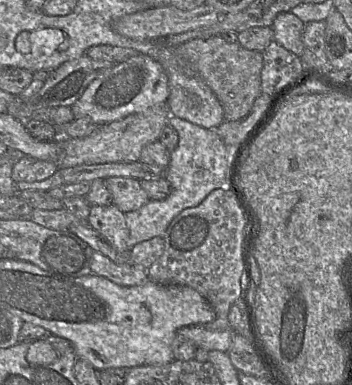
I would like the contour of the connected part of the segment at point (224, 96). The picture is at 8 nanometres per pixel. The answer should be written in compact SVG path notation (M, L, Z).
M221 36L193 39L174 49L183 61L186 73L200 77L214 92L223 108L225 121L237 121L249 114L255 99L262 93L262 52L248 50L240 43L229 42Z

